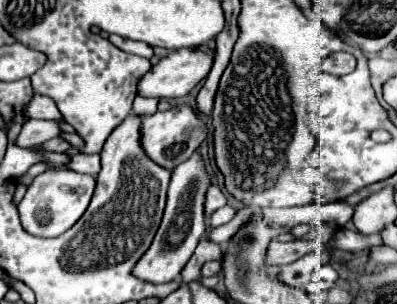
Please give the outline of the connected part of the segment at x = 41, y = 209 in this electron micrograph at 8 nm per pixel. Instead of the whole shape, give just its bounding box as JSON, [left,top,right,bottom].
[18,169,96,237]

